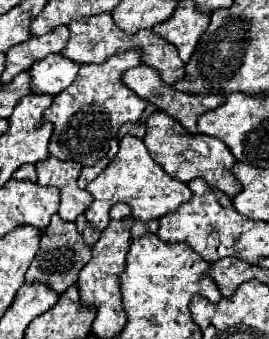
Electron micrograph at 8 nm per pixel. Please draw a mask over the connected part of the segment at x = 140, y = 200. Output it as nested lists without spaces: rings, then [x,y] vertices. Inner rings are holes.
[[[126,135],[120,139],[118,155],[86,187],[86,191],[94,197],[94,201],[84,215],[92,223],[92,227],[96,227],[98,231],[104,231],[108,227],[108,213],[114,203],[130,205],[132,217],[148,223],[152,219],[160,219],[162,215],[166,215],[170,211],[176,211],[180,207],[180,203],[184,203],[192,197],[188,185],[182,181],[176,181],[174,177],[168,177],[166,171],[162,171],[162,167],[158,163],[154,163],[146,145],[142,143],[142,139],[136,139],[132,135]]]

